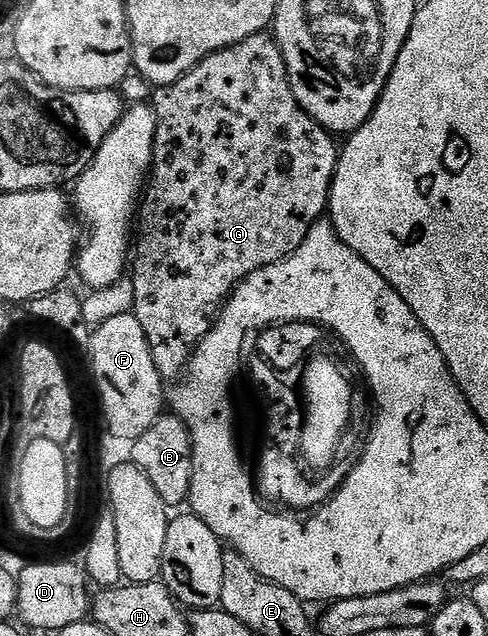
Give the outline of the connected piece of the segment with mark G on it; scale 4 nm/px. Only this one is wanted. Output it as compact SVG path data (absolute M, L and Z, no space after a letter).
M270 34L244 38L244 42L205 56L195 68L184 73L174 84L159 87L155 92L158 93L155 94L154 100L152 99L152 107L158 125L154 139L152 175L144 189L144 199L140 204L140 219L136 224L136 255L132 260L132 272L134 268L132 315L140 322L140 326L144 326L144 334L148 338L148 346L152 350L156 370L162 375L163 381L174 382L185 373L194 349L210 333L211 326L214 325L226 301L230 299L234 287L244 278L248 278L248 274L264 266L272 266L272 262L280 262L288 254L292 254L292 250L296 250L296 246L304 242L310 227L323 219L330 202L330 187L334 181L334 171L338 169L340 148L337 143L334 145L335 137L325 128L320 127L296 102L290 89L290 79L282 51L278 41Z

